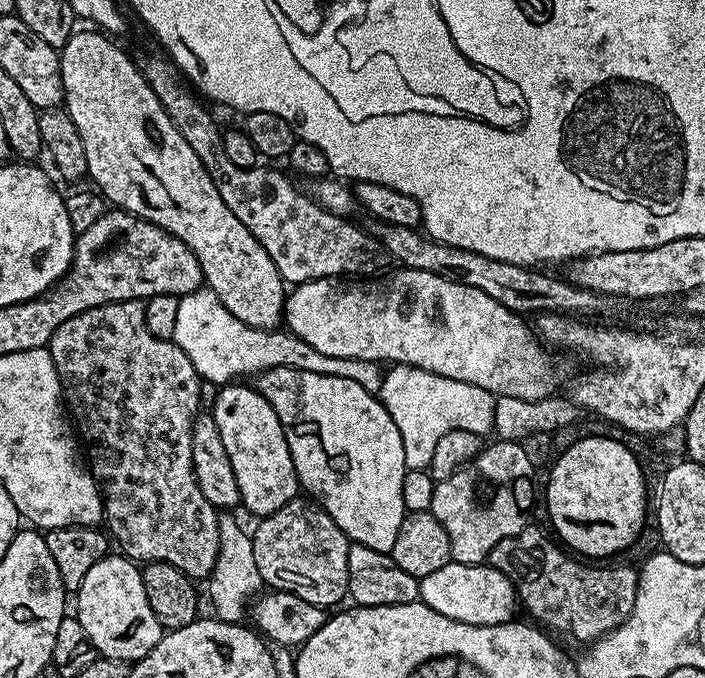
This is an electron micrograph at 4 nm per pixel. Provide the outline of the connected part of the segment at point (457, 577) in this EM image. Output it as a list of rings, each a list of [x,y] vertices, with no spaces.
[[[450,562],[446,566],[442,566],[442,570],[434,570],[434,574],[429,576],[419,577],[420,581],[420,600],[426,606],[430,606],[430,610],[438,610],[438,614],[446,614],[446,618],[454,618],[454,622],[462,622],[463,624],[473,624],[474,626],[498,626],[499,624],[511,624],[514,617],[512,616],[518,612],[518,597],[516,594],[516,587],[510,582],[510,578],[506,578],[506,574],[502,574],[497,568],[489,566],[487,563],[482,564],[457,564]]]

